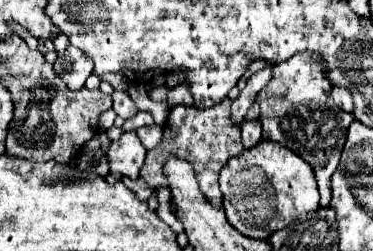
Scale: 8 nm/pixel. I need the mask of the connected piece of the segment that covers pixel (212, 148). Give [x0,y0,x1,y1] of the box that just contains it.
[141,99,243,207]

